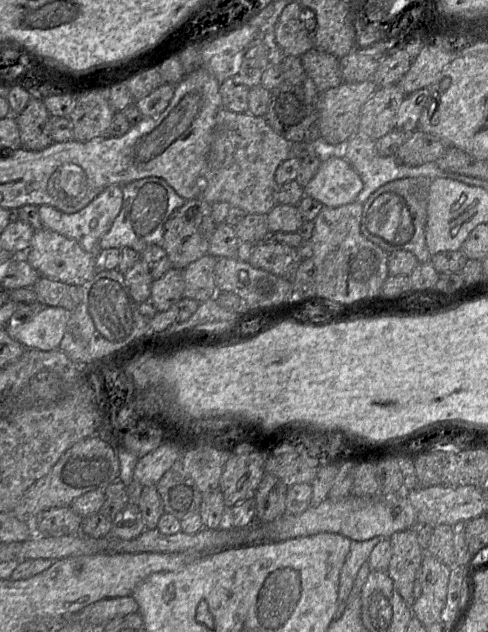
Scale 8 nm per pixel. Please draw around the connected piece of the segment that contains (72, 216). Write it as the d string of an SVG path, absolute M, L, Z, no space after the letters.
M110 185L96 196L86 207L76 213L64 213L53 206L39 206L42 227L76 240L83 249L93 255L101 253L100 242L111 228L123 203L122 185Z

